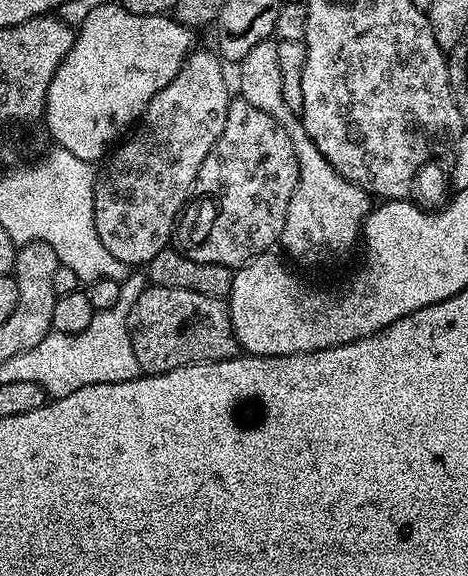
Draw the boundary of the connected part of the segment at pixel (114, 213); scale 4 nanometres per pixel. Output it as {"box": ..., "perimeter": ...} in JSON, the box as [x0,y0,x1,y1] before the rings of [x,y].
{"box":[94,48,230,267],"perimeter":[[[197,48],[188,54],[187,59],[184,60],[184,66],[178,71],[178,75],[174,75],[174,79],[170,79],[170,83],[166,87],[162,87],[162,91],[158,91],[158,95],[154,95],[154,99],[150,99],[142,120],[131,130],[130,136],[124,139],[129,139],[129,141],[121,140],[103,158],[102,164],[96,169],[94,227],[98,227],[98,239],[102,239],[102,245],[106,247],[106,251],[110,251],[110,255],[114,255],[116,261],[121,261],[121,263],[129,267],[147,266],[148,261],[154,259],[154,255],[158,255],[158,251],[169,248],[170,242],[174,237],[174,230],[178,224],[178,218],[183,213],[185,205],[188,204],[193,196],[196,180],[198,179],[198,171],[202,167],[202,163],[206,163],[206,155],[212,153],[212,149],[216,146],[216,140],[220,138],[222,131],[226,127],[230,94],[228,94],[228,81],[224,78],[225,62],[215,52],[212,52],[212,54],[207,53],[204,49],[199,49]]]}

